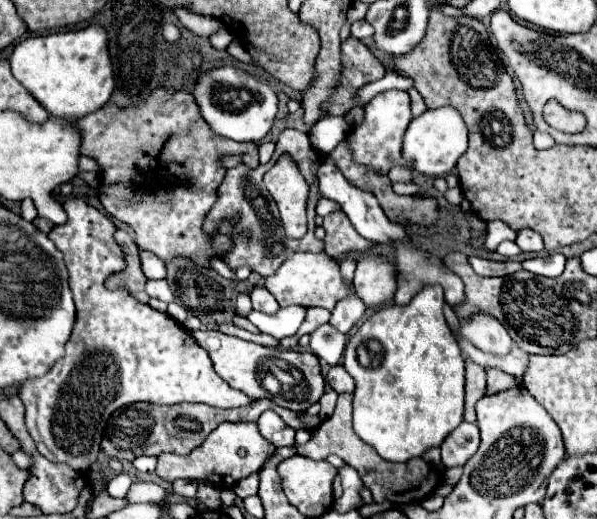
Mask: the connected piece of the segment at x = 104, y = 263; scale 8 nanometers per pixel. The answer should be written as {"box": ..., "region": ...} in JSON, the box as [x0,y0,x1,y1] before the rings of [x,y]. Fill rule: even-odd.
{"box":[19,197,255,473],"region":[[[71,197],[63,203],[63,207],[69,219],[67,223],[53,227],[49,239],[65,255],[65,265],[69,269],[69,285],[77,307],[77,321],[65,345],[65,357],[61,357],[43,377],[27,379],[19,387],[19,399],[25,405],[25,425],[37,445],[37,451],[53,463],[65,463],[71,469],[85,473],[97,461],[99,443],[109,415],[123,405],[137,401],[149,401],[155,405],[175,405],[189,401],[207,403],[219,409],[231,409],[253,403],[255,399],[247,397],[245,393],[237,393],[237,389],[231,389],[231,385],[227,385],[215,373],[209,353],[201,345],[197,345],[197,341],[187,333],[183,325],[173,321],[167,313],[159,313],[149,305],[139,303],[125,289],[105,289],[105,279],[125,267],[123,251],[113,239],[113,221],[81,199]]]}

